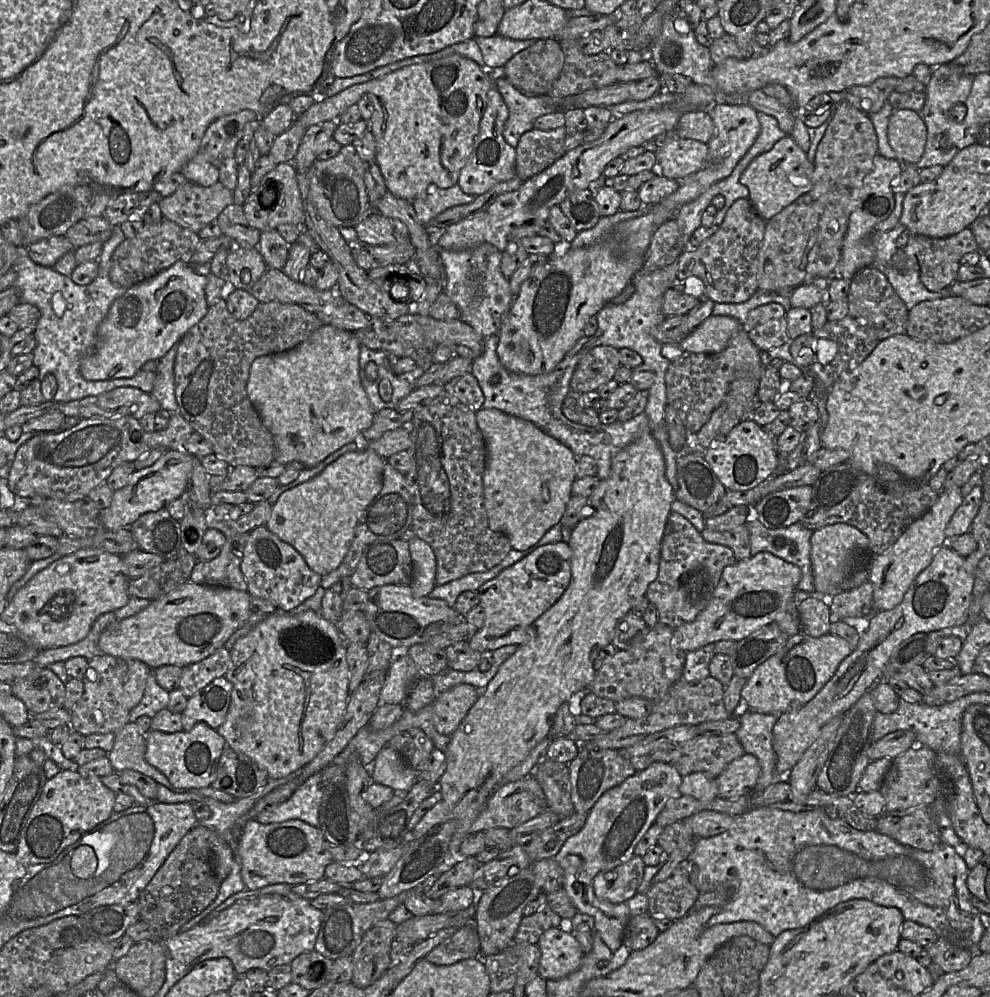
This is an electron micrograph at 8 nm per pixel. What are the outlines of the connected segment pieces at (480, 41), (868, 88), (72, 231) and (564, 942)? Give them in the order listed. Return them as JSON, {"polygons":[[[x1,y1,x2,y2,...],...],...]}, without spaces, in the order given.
{"polygons":[[[497,34,490,37,473,37,481,51,484,67,504,67,518,52,532,46,538,39,514,40]],[[882,77,869,85,857,85,847,90,846,100,865,114,876,113,888,101,899,84,897,77]],[[102,215,84,217,71,226,65,236,78,248,93,242,105,243,112,236,114,227]],[[566,927,550,928,539,938,538,974,546,980,559,980,575,972,581,965,584,952]]]}

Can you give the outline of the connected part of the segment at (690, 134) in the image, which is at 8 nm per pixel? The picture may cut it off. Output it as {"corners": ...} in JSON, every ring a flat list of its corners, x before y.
{"corners":[[698,109,684,113,672,134,708,144,715,132,709,109]]}

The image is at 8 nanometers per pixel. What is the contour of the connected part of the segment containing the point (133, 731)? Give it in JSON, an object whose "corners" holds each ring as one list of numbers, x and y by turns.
{"corners":[[129,722,115,734,114,746,107,753,114,772,120,773,124,770,137,771,173,792,184,792,174,788,158,769,145,760,145,734,140,731,135,722]]}

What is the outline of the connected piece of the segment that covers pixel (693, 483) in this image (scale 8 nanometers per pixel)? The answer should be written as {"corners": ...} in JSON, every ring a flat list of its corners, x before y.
{"corners":[[704,450,679,452,676,460,676,500,703,514,716,505,727,491,703,456]]}

